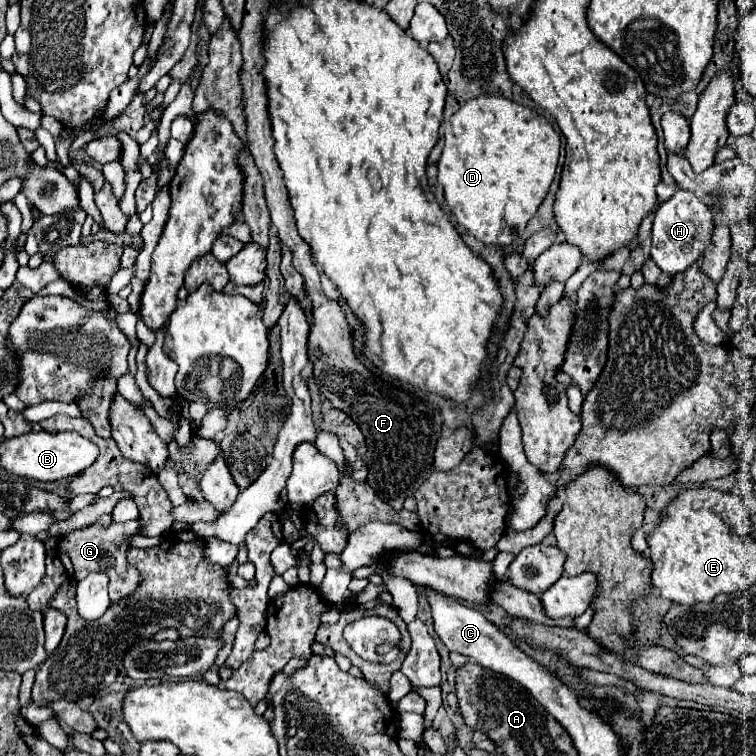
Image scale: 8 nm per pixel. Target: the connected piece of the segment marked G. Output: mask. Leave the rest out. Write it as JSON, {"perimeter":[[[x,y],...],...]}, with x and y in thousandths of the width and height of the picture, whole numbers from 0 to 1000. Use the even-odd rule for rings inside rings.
{"perimeter":[[[136,680],[134,688],[123,696],[99,701],[78,714],[78,738],[86,749],[86,754],[99,765],[110,767],[110,762],[120,757],[139,757],[144,762],[144,791],[157,794],[157,788],[168,788],[179,780],[179,775],[187,770],[187,759],[168,743],[165,728],[168,728],[168,709],[184,706],[184,690],[173,688],[165,693],[147,693],[144,680]],[[83,720],[89,728],[83,730]]]}

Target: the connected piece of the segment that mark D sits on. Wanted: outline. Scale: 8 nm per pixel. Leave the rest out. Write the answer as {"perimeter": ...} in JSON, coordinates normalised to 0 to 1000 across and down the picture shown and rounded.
{"perimeter":[[[634,127],[615,135],[597,156],[597,169],[589,175],[589,196],[581,209],[578,241],[589,251],[589,267],[607,296],[639,323],[673,325],[694,307],[700,291],[713,278],[718,259],[737,230],[742,183],[721,153],[694,143],[673,130]]]}

